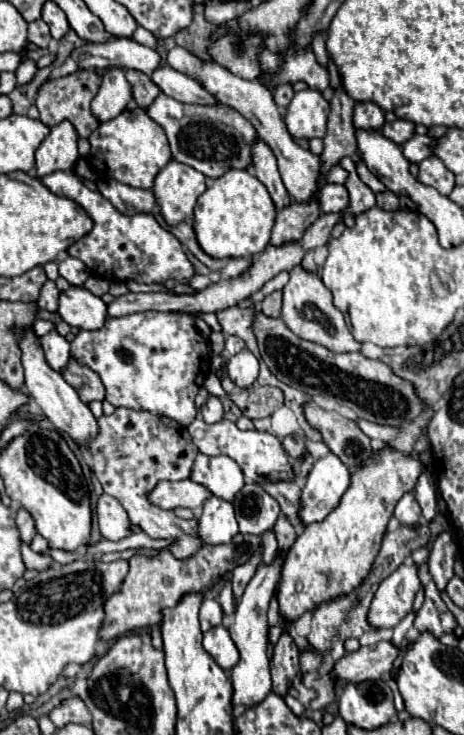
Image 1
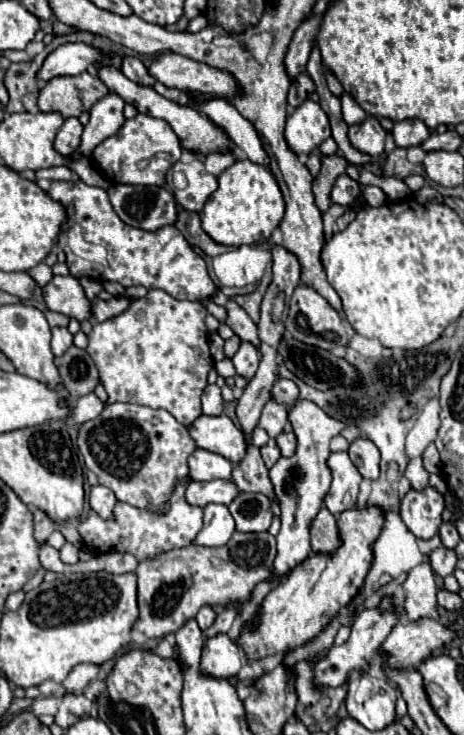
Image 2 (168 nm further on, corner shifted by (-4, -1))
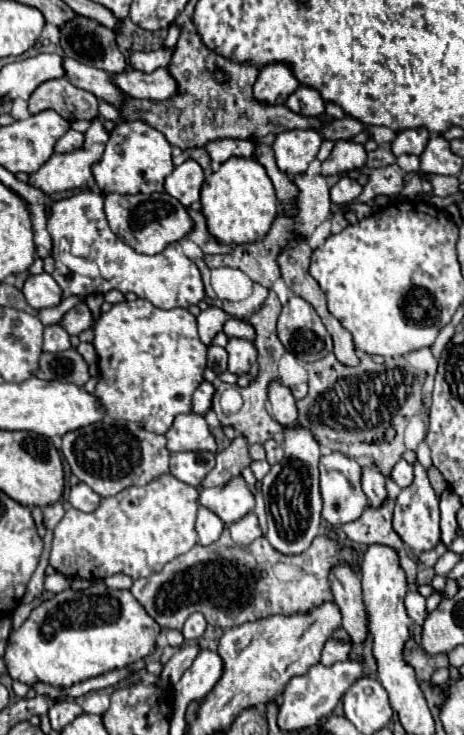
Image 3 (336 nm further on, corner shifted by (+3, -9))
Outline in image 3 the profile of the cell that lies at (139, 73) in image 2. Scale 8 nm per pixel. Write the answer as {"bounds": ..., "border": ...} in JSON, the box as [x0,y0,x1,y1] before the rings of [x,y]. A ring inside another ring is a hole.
{"bounds":[60,16,126,74],"border":[[[76,16],[76,20],[64,24],[60,32],[64,56],[106,70],[108,74],[122,74],[126,70],[126,60],[116,46],[116,34],[102,24]]]}

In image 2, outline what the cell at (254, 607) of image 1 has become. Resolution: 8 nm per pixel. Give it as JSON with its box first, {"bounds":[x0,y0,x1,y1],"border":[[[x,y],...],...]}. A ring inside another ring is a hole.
{"bounds":[241,398,345,622],"border":[[[301,398],[293,406],[289,406],[287,414],[289,414],[293,432],[297,436],[297,450],[289,458],[279,458],[277,464],[269,470],[271,484],[275,488],[275,498],[281,508],[281,530],[277,534],[277,558],[273,564],[277,578],[271,582],[261,582],[255,588],[251,600],[245,602],[245,606],[243,606],[243,612],[241,612],[243,622],[251,622],[255,618],[257,608],[261,606],[263,598],[279,584],[279,578],[311,554],[311,544],[309,544],[311,520],[315,520],[315,516],[323,508],[323,498],[331,486],[331,470],[327,468],[327,456],[331,454],[329,440],[345,428],[343,422],[329,418],[317,404],[313,404],[309,400],[301,400]]]}

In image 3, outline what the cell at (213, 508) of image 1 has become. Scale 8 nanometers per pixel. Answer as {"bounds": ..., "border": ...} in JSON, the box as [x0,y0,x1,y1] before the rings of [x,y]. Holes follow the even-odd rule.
{"bounds":[196,508,224,546],"border":[[[198,508],[196,532],[200,536],[200,546],[216,544],[222,536],[222,530],[224,530],[224,522],[214,512],[208,512],[208,508]]]}

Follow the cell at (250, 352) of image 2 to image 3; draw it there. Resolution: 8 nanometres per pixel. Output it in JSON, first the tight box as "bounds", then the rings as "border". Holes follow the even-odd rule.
{"bounds":[228,338,256,376],"border":[[[230,338],[228,346],[228,372],[242,376],[256,368],[256,348],[242,338]]]}

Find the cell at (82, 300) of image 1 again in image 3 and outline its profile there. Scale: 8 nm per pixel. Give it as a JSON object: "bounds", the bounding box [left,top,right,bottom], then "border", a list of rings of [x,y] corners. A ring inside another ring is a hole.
{"bounds":[24,274,62,310],"border":[[[50,274],[28,276],[24,282],[24,296],[34,310],[54,308],[62,302],[62,290]]]}

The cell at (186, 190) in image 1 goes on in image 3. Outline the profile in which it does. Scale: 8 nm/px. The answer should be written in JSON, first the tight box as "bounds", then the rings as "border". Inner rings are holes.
{"bounds":[166,160,204,206],"border":[[[186,160],[184,164],[176,166],[174,172],[166,178],[166,192],[174,196],[182,206],[190,206],[192,202],[200,200],[200,188],[204,184],[204,172],[198,162]]]}

